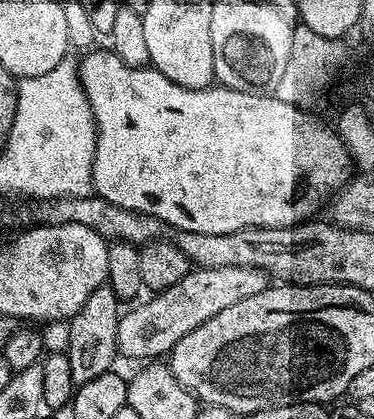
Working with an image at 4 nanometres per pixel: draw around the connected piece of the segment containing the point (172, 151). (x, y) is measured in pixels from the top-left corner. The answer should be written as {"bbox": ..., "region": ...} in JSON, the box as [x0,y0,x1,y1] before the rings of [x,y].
{"bbox":[78,48,352,235],"region":[[[109,48],[97,49],[87,52],[83,56],[87,57],[78,61],[78,78],[94,116],[94,128],[98,130],[90,183],[93,192],[108,203],[144,215],[152,215],[180,231],[196,231],[200,235],[228,235],[241,229],[291,229],[294,225],[303,224],[311,220],[317,214],[314,212],[322,204],[323,208],[334,194],[351,180],[352,158],[342,138],[331,126],[329,129],[328,126],[321,125],[316,118],[310,117],[314,115],[307,110],[299,109],[292,103],[280,103],[280,99],[266,93],[245,93],[221,87],[185,89],[172,83],[172,79],[164,79],[164,75],[160,75],[160,71],[153,67],[128,66]]]}

